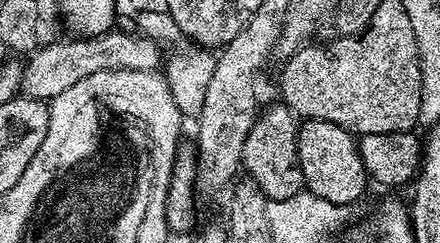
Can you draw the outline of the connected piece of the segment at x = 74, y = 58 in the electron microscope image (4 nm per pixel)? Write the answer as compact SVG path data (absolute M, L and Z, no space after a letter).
M111 30L101 37L73 38L43 44L23 64L20 93L30 101L53 101L56 97L86 77L99 76L102 71L122 70L122 73L141 73L155 70L162 61L160 45L143 35Z

